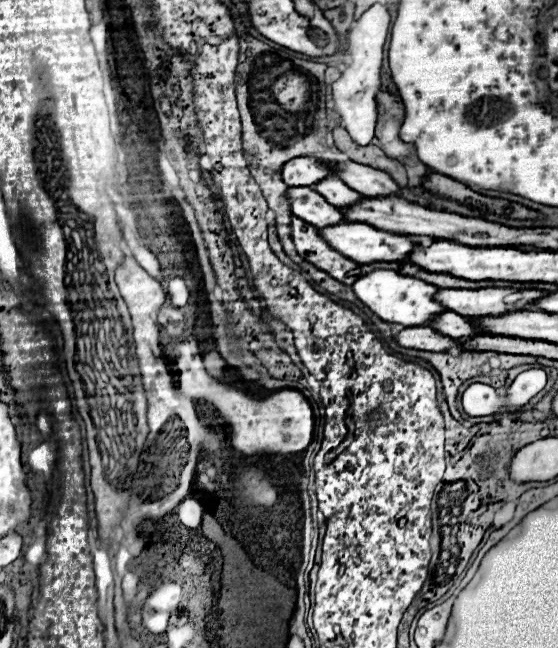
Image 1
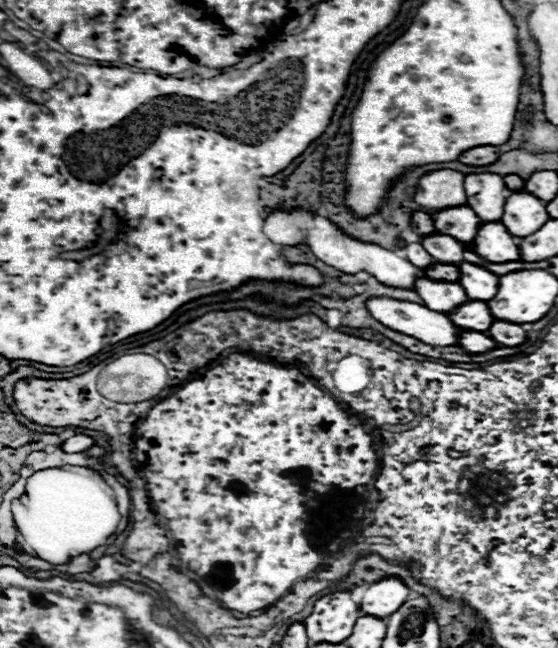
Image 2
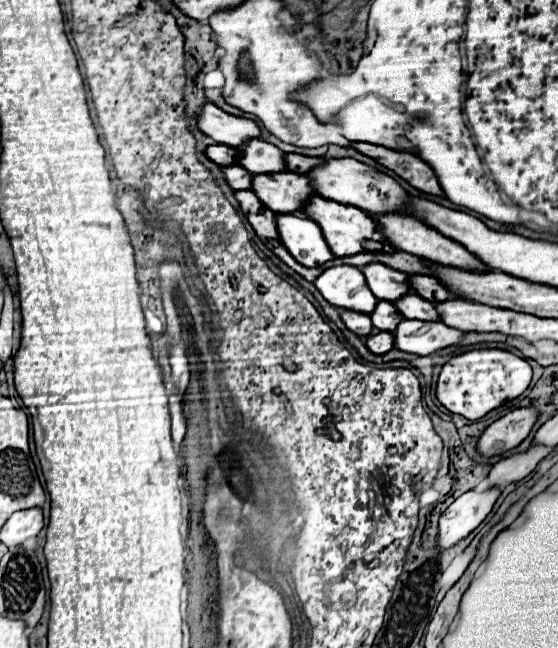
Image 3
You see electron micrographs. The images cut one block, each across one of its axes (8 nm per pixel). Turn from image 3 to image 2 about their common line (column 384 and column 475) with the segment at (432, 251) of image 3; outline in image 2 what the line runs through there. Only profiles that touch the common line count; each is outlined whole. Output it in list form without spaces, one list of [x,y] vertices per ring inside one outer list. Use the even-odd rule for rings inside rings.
[[[468,206],[438,210],[432,212],[432,218],[434,218],[434,228],[440,234],[452,236],[460,244],[470,244],[476,238],[478,228],[482,224],[482,220]]]

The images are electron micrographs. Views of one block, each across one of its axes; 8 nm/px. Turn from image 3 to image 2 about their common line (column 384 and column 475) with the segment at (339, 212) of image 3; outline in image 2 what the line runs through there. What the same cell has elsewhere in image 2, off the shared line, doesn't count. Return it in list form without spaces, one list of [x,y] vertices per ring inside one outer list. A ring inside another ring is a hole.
[[[482,222],[476,240],[464,248],[498,264],[508,260],[520,260],[520,248],[502,222]]]

